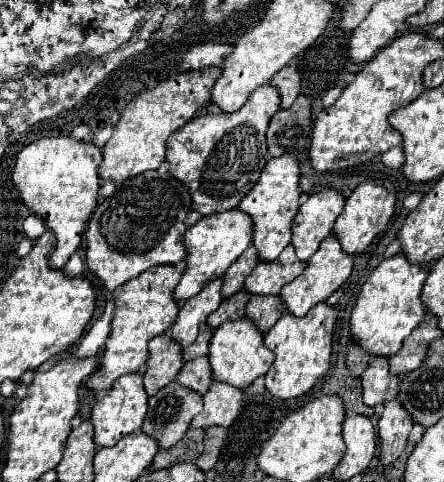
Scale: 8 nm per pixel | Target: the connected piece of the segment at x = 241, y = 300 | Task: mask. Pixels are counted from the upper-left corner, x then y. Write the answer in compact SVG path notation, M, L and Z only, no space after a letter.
M241 289L239 293L223 299L221 305L219 305L219 309L213 311L213 313L207 317L207 323L215 329L215 327L219 327L219 325L225 323L225 321L241 319L241 317L245 315L245 305L247 305L249 297L251 297L251 293L245 293L245 289Z

